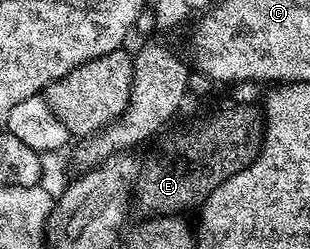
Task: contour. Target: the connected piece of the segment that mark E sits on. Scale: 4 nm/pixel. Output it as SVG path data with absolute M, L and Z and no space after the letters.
M226 106L207 118L196 119L191 126L167 129L157 139L158 147L142 162L138 182L136 178L132 186L133 205L138 205L142 216L182 216L185 210L197 211L224 180L256 160L263 129L263 115L254 106Z

